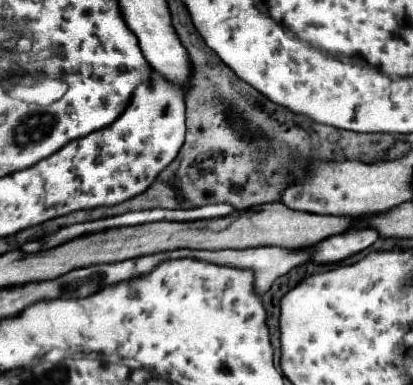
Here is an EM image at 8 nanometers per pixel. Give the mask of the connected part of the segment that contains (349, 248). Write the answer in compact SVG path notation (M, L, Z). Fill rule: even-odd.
M353 227L335 237L327 237L325 241L311 247L311 261L315 263L337 263L347 259L353 253L359 253L371 247L379 237L379 231L373 227Z

